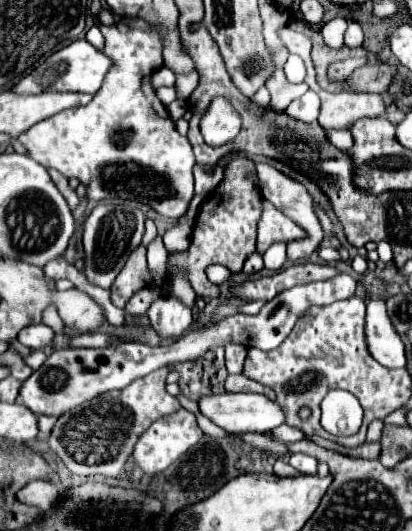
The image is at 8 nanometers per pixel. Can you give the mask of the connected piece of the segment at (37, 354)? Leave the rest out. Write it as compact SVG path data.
M33 350L31 354L23 356L23 362L25 362L25 364L29 364L33 370L37 370L37 368L45 362L45 358L47 358L47 356L45 356L45 352L43 352L43 350Z

